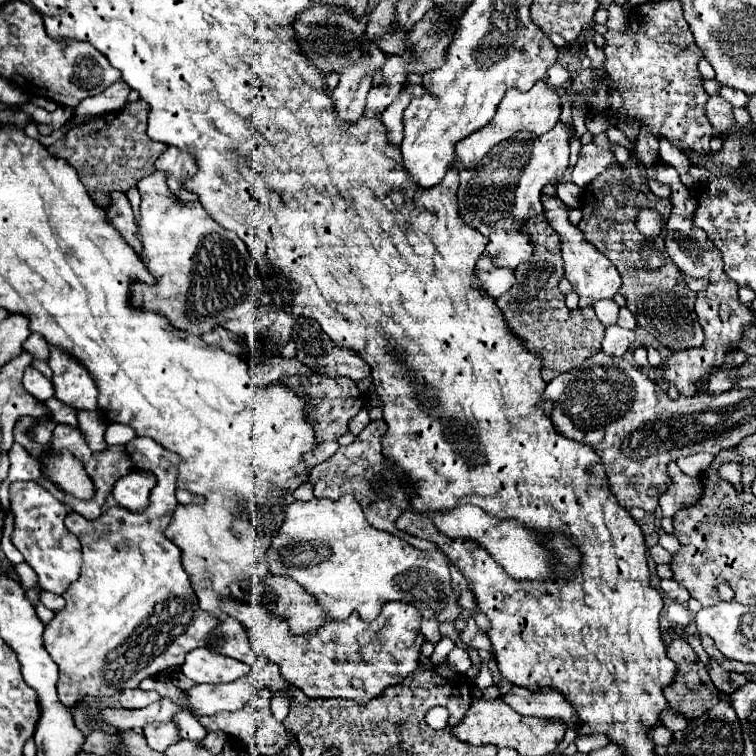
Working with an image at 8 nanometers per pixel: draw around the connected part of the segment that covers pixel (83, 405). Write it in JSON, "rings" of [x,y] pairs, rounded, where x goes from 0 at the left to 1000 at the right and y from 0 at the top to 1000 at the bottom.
{"rings":[[[67,460],[65,487],[70,489],[73,526],[99,542],[128,542],[128,513],[118,492],[78,460]]]}

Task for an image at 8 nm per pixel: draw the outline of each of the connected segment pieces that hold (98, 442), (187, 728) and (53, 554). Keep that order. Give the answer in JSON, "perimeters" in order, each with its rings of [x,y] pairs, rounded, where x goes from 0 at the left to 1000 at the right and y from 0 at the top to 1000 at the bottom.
{"perimeters":[[[[104,545],[102,556],[104,556],[104,569],[107,569],[112,585],[118,587],[118,593],[123,598],[142,595],[142,587],[136,582],[136,571],[142,566],[142,558],[134,550],[134,545]]],[[[234,942],[229,947],[229,955],[237,963],[239,979],[269,979],[274,971],[274,966],[263,958],[263,952],[258,947],[253,947],[250,942]]],[[[46,636],[17,638],[12,643],[12,661],[15,661],[15,672],[12,675],[17,680],[17,706],[15,706],[17,722],[33,735],[33,743],[49,757],[52,778],[73,783],[73,786],[83,786],[91,778],[91,772],[104,765],[104,751],[107,751],[107,722],[104,722],[104,714],[83,693],[83,688],[89,683],[89,669]]]]}

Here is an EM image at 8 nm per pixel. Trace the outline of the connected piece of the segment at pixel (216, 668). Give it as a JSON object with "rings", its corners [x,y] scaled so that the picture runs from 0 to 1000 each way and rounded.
{"rings":[[[261,857],[247,865],[247,873],[242,876],[239,886],[261,905],[292,905],[313,899],[332,884],[311,870],[279,862],[274,857]]]}

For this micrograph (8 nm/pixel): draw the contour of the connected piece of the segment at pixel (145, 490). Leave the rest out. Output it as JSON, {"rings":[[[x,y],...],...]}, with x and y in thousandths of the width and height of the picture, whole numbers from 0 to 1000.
{"rings":[[[176,622],[155,635],[147,653],[160,672],[187,677],[194,672],[200,646],[205,646],[205,630],[194,622]]]}

